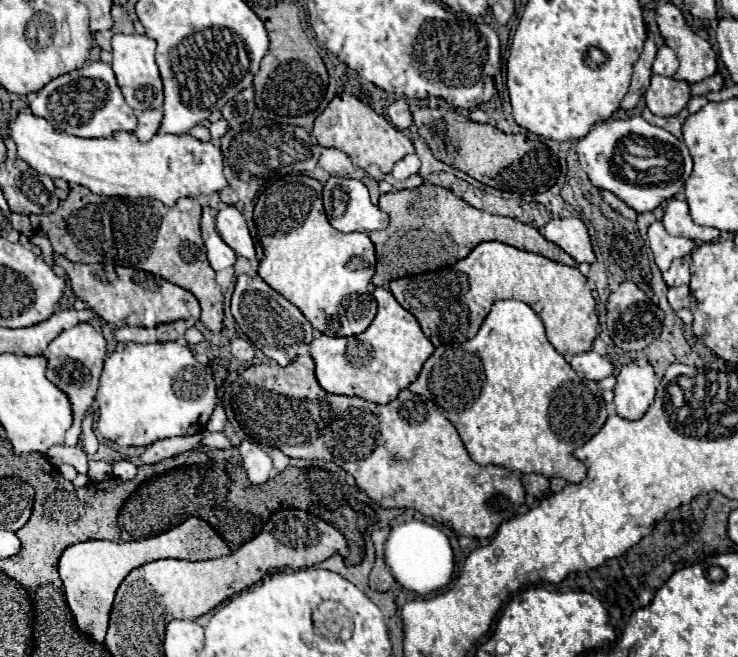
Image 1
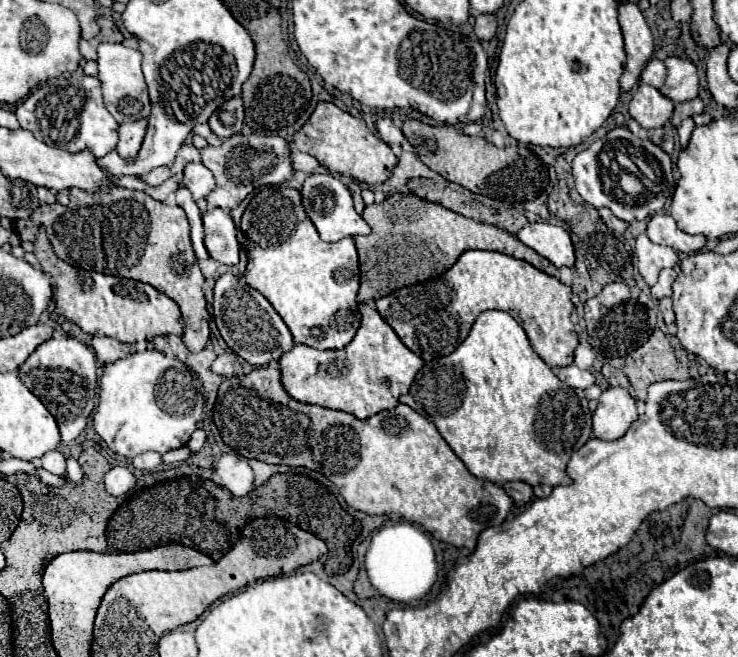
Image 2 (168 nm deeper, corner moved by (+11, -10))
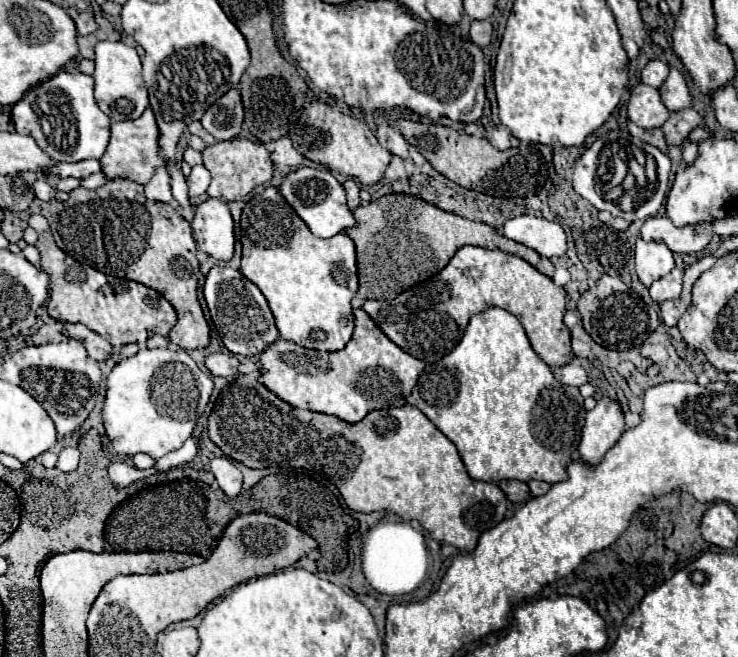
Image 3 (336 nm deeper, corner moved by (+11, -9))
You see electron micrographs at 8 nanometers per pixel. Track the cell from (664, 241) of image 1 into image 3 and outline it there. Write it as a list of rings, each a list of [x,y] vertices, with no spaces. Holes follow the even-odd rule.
[[[637,239],[635,269],[637,269],[639,281],[645,287],[661,279],[663,275],[667,275],[673,267],[675,267],[675,259],[665,243],[657,243],[657,241],[647,243],[643,239]]]

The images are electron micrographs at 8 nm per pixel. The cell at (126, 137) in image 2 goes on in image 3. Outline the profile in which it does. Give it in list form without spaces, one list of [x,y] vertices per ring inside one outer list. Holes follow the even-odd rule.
[[[147,107],[145,113],[135,121],[113,123],[111,125],[111,141],[107,145],[107,151],[99,159],[101,173],[105,175],[107,181],[127,179],[127,181],[135,181],[139,185],[149,183],[155,169],[159,165],[165,165],[165,159],[159,155],[157,141],[159,141],[159,129],[157,129],[157,121],[155,121],[151,107]]]

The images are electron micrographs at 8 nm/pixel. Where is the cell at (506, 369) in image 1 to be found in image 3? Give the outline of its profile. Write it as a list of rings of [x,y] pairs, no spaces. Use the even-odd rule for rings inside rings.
[[[491,307],[471,317],[461,343],[441,361],[425,367],[407,403],[425,413],[429,421],[455,443],[471,479],[491,483],[501,479],[519,479],[525,483],[529,479],[547,483],[565,481],[565,469],[577,455],[585,421],[579,389],[561,385],[553,377],[549,365],[533,351],[523,325],[501,307]]]

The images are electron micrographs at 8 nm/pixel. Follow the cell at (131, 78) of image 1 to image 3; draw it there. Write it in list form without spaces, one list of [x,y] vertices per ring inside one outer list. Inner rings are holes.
[[[99,41],[95,45],[95,101],[99,109],[111,119],[111,121],[129,121],[137,119],[149,105],[147,99],[147,87],[141,77],[141,59],[135,51],[135,47],[125,45],[121,41]]]

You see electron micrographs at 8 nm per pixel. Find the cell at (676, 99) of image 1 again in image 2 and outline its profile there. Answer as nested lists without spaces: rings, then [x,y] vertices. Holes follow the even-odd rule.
[[[639,84],[629,104],[629,114],[643,128],[659,128],[665,126],[673,116],[673,100],[665,98],[657,88],[649,84]]]

